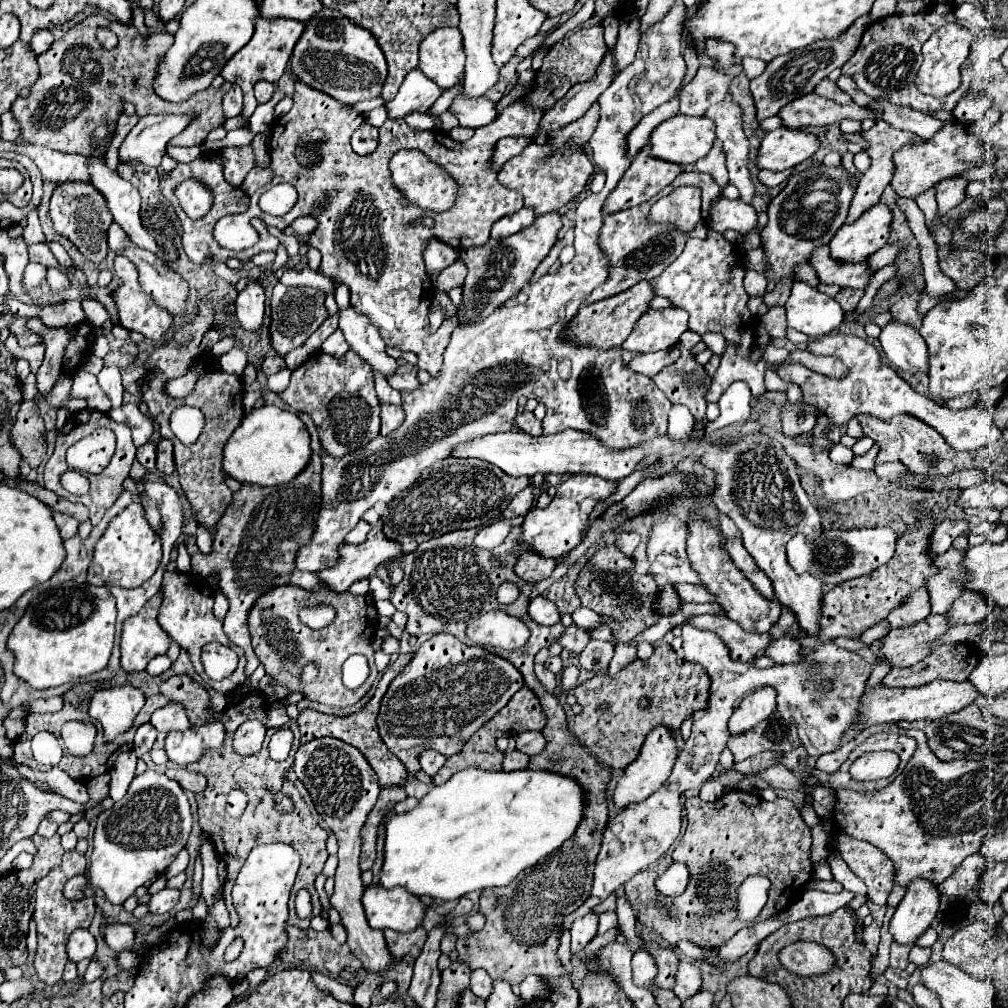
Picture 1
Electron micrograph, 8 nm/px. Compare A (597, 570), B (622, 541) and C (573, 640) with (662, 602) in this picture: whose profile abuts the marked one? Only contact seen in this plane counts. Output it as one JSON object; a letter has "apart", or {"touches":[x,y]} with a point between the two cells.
{"A":{"touches":[653,605]},"B":"apart","C":"apart"}

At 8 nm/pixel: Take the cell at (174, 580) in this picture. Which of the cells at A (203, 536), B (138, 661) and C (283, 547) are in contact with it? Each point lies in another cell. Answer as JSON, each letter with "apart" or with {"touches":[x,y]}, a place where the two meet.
{"A":"apart","B":{"touches":[160,624]},"C":{"touches":[233,642]}}

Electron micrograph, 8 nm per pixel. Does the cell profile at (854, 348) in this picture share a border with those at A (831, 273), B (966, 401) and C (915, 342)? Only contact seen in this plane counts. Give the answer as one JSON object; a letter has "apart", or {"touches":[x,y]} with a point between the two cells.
{"A":"apart","B":{"touches":[956,410]},"C":{"touches":[887,360]}}

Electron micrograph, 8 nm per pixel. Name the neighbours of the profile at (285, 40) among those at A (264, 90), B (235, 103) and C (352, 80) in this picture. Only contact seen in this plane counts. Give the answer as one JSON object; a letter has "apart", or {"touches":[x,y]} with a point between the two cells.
{"A":{"touches":[254,85]},"B":{"touches":[242,94]},"C":{"touches":[296,41]}}

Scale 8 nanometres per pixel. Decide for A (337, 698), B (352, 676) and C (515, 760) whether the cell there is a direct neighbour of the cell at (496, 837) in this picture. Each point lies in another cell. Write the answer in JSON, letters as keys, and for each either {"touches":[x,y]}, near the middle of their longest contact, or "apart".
{"A":"apart","B":"apart","C":{"touches":[514,770]}}

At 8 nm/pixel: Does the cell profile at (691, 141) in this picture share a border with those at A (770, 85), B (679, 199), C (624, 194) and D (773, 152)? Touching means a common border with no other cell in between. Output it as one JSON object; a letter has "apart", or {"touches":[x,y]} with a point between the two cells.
{"A":"apart","B":"apart","C":{"touches":[662,158]},"D":"apart"}

